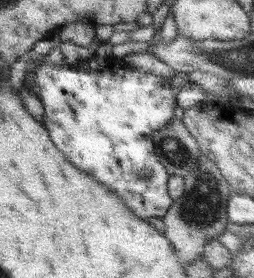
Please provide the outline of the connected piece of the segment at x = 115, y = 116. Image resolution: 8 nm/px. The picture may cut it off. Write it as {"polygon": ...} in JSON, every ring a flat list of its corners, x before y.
{"polygon":[[45,55,32,74,30,88,41,96,37,100,42,108,44,127,48,130,55,146,69,158,77,168,87,170,99,182,121,197,121,200,143,220,151,216,162,219,172,205,172,198,168,193,168,178,170,174,158,161,155,154,153,132,167,125,174,118,176,94,171,91,171,79,156,76,145,69,127,70,123,76,105,72,91,72,91,70,77,70,69,65,51,66]]}

